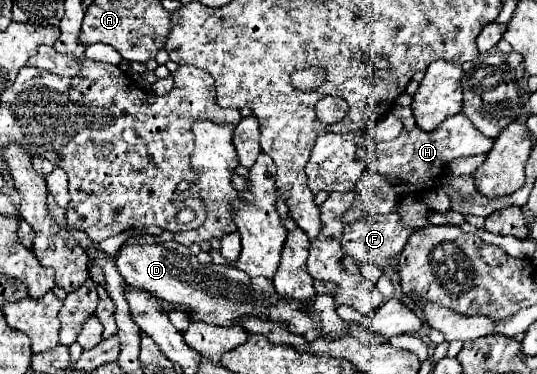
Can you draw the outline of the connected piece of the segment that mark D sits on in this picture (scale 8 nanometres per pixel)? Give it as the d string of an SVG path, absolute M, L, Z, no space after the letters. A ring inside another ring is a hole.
M130 230L124 244L116 254L116 266L120 276L130 288L140 288L156 294L162 300L176 302L192 312L192 320L210 322L216 326L232 326L232 322L244 314L260 318L272 318L290 324L288 328L304 338L314 340L316 336L332 336L344 332L344 320L336 314L332 296L316 296L308 304L292 304L292 300L280 300L272 288L272 280L250 278L232 266L200 264L198 258L182 244L174 242L174 250L166 248L154 234L142 230Z

